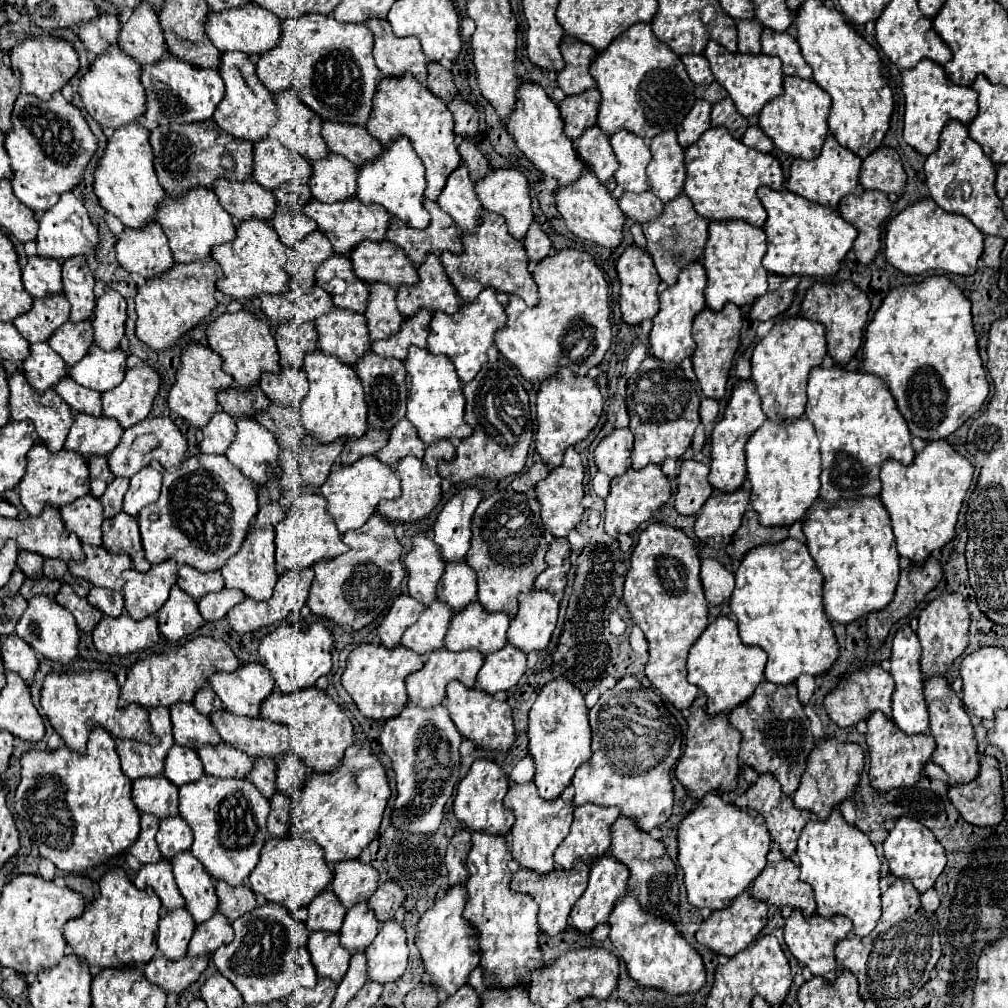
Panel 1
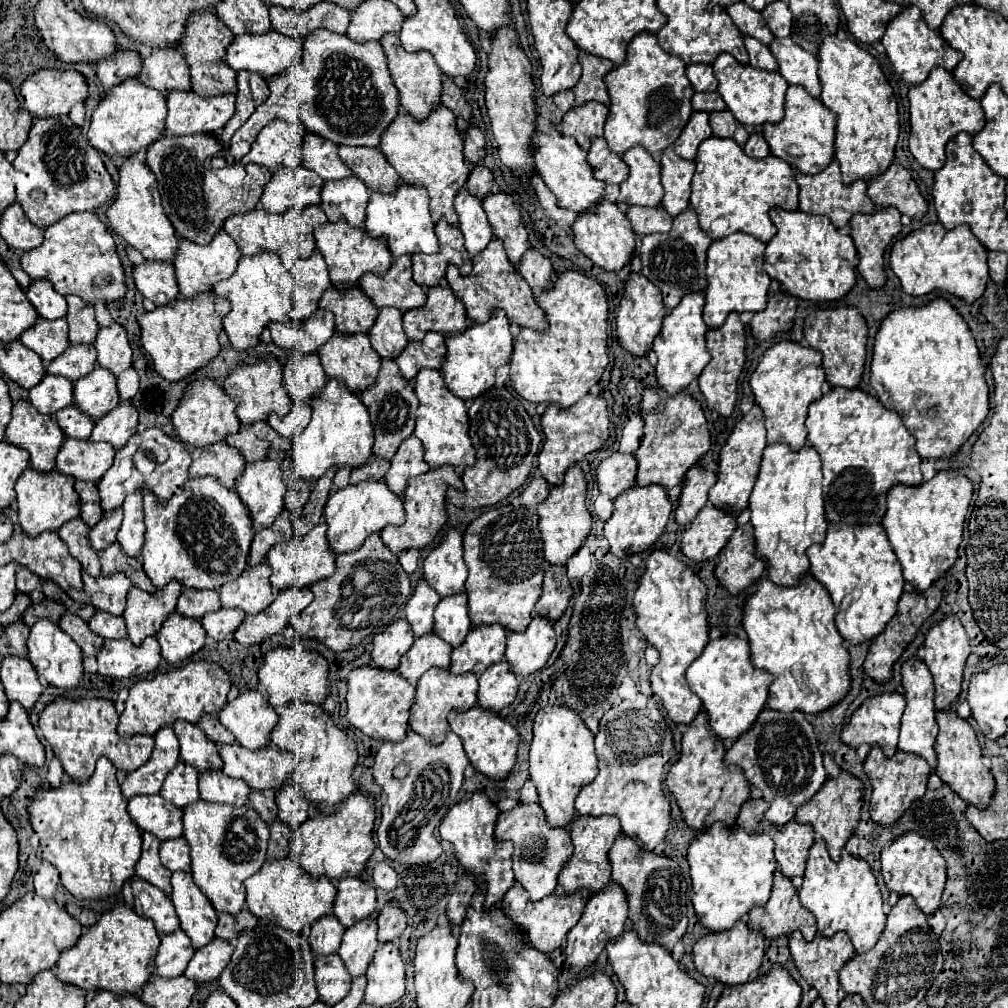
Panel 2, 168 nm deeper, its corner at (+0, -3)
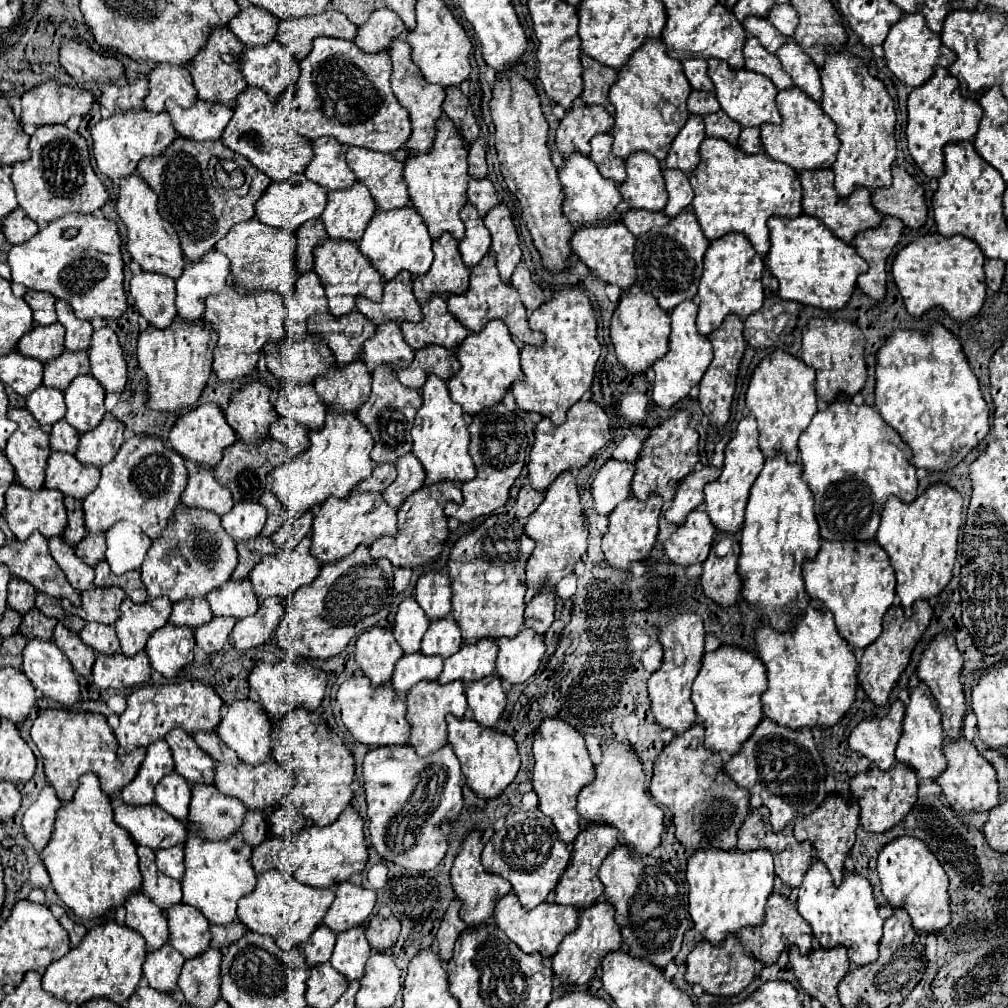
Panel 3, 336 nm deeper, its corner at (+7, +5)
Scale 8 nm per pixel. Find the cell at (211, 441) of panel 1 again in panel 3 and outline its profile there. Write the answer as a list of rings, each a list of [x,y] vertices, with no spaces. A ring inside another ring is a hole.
[[[197,468],[193,474],[189,474],[181,502],[187,506],[213,510],[219,516],[227,514],[233,506],[231,492],[227,492],[227,486],[215,480],[215,468],[205,468],[205,470]]]

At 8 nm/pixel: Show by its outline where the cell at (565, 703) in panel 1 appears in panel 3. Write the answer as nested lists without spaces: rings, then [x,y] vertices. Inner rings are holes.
[[[545,716],[537,732],[533,734],[533,756],[535,756],[533,790],[539,796],[539,808],[553,820],[561,840],[571,844],[581,830],[581,818],[575,810],[577,794],[583,786],[587,786],[595,778],[593,762],[589,758],[585,740],[581,732],[575,730],[565,720]]]

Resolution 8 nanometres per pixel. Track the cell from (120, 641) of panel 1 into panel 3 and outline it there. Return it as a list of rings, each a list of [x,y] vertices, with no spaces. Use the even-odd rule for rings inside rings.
[[[137,652],[135,656],[103,656],[97,654],[97,660],[93,664],[93,682],[99,688],[131,688],[145,684],[151,676],[149,670],[149,656],[143,652]]]

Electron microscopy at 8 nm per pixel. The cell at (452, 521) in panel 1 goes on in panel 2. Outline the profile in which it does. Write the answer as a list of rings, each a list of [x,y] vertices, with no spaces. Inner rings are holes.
[[[464,528],[448,530],[440,546],[424,560],[424,580],[440,594],[440,598],[464,592],[468,568],[462,558],[462,532]]]

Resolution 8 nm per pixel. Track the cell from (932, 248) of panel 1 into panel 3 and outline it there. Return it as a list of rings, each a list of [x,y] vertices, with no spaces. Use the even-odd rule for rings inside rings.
[[[939,232],[917,236],[913,242],[903,246],[891,266],[891,274],[903,296],[907,312],[921,316],[933,306],[941,306],[955,320],[965,322],[975,316],[985,300],[985,256],[981,248],[963,234],[941,236]]]

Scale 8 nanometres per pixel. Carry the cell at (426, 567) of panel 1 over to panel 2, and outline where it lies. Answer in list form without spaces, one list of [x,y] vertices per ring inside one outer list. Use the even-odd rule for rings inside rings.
[[[420,578],[414,594],[406,604],[406,620],[410,622],[416,638],[432,632],[434,608],[438,602],[440,602],[440,596]]]

